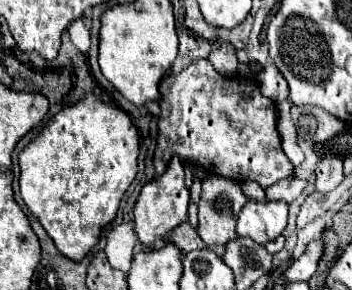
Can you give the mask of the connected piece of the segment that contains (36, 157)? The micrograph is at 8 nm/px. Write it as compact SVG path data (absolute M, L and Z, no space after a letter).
M85 95L79 103L61 109L19 153L21 197L65 257L81 261L99 243L103 227L115 219L119 203L137 175L137 155L139 131L131 117L119 107L105 105L95 95Z

